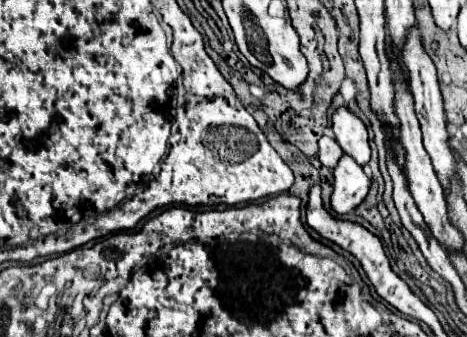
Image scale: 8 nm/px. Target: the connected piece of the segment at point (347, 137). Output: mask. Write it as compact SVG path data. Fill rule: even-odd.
M338 108L332 116L332 130L344 154L352 156L360 166L368 164L370 160L368 132L360 118L356 118L348 108Z

